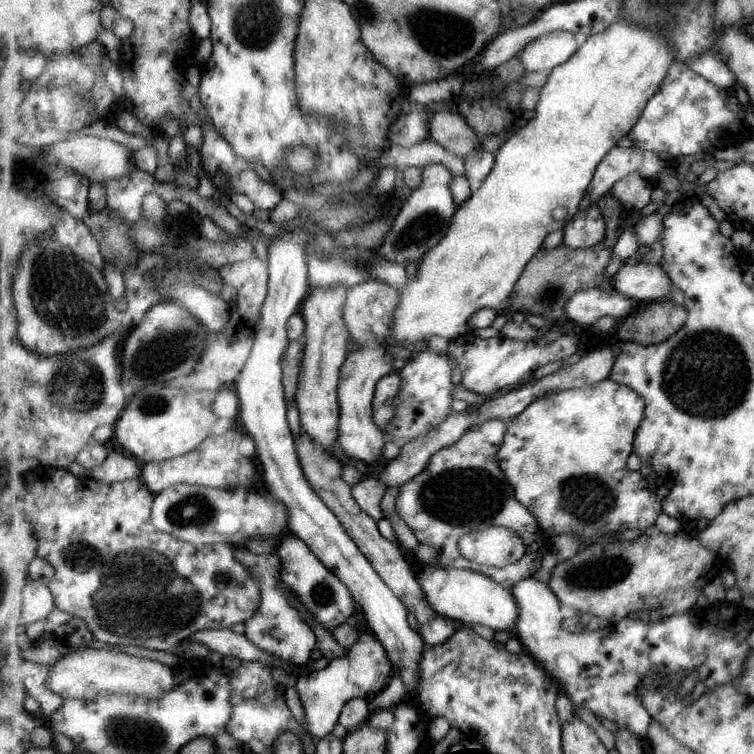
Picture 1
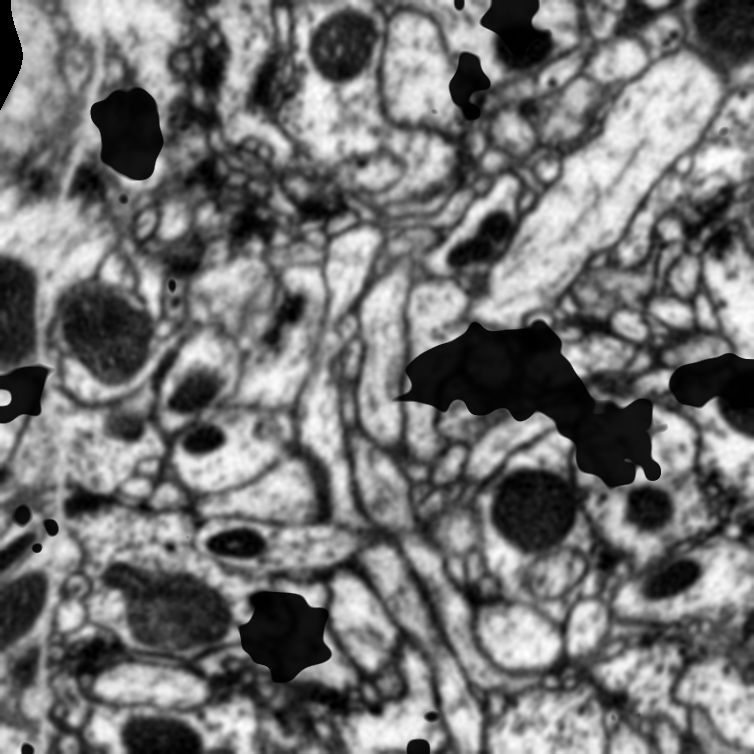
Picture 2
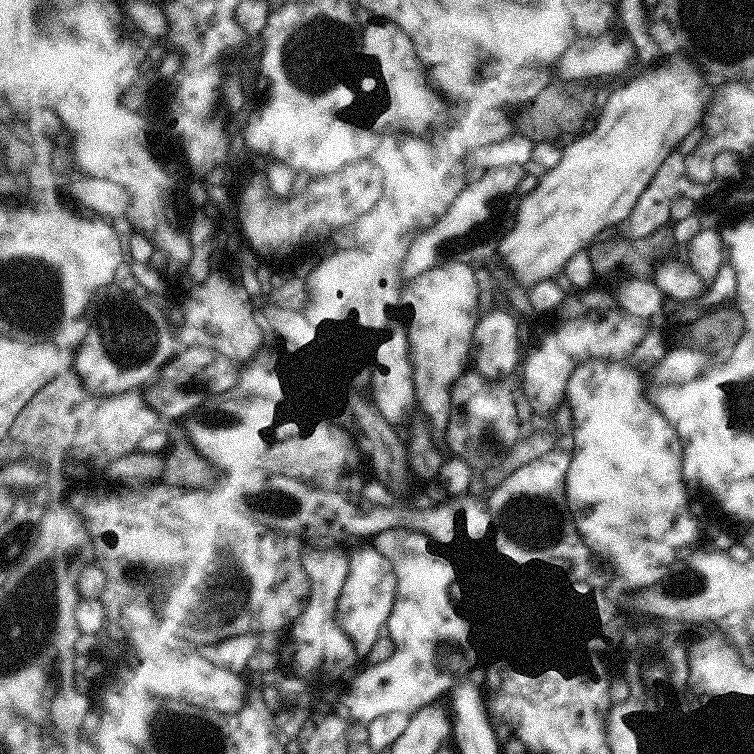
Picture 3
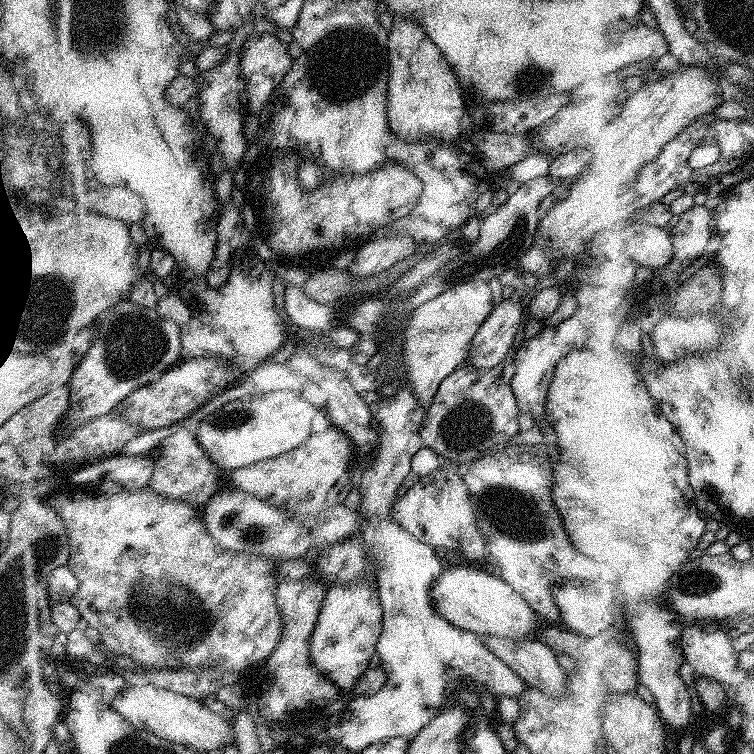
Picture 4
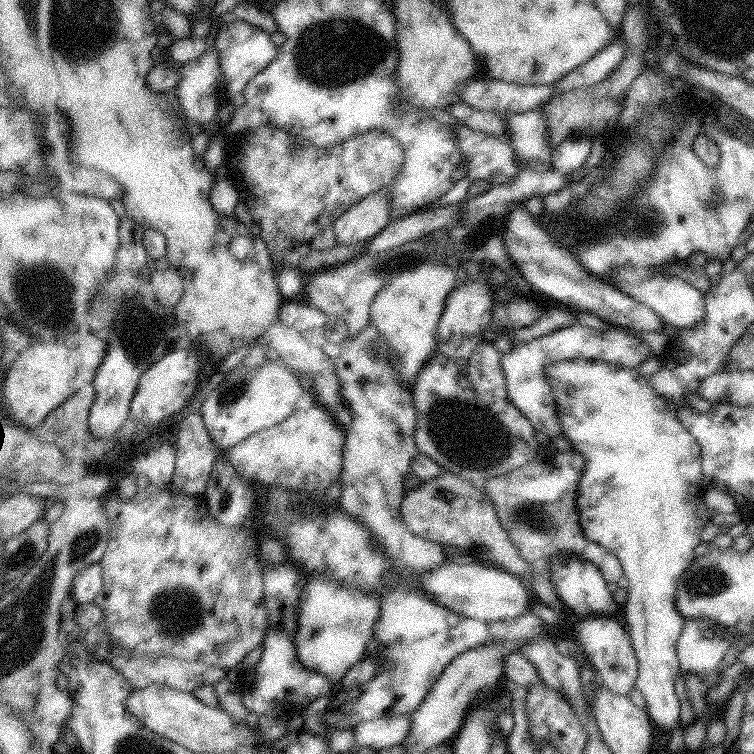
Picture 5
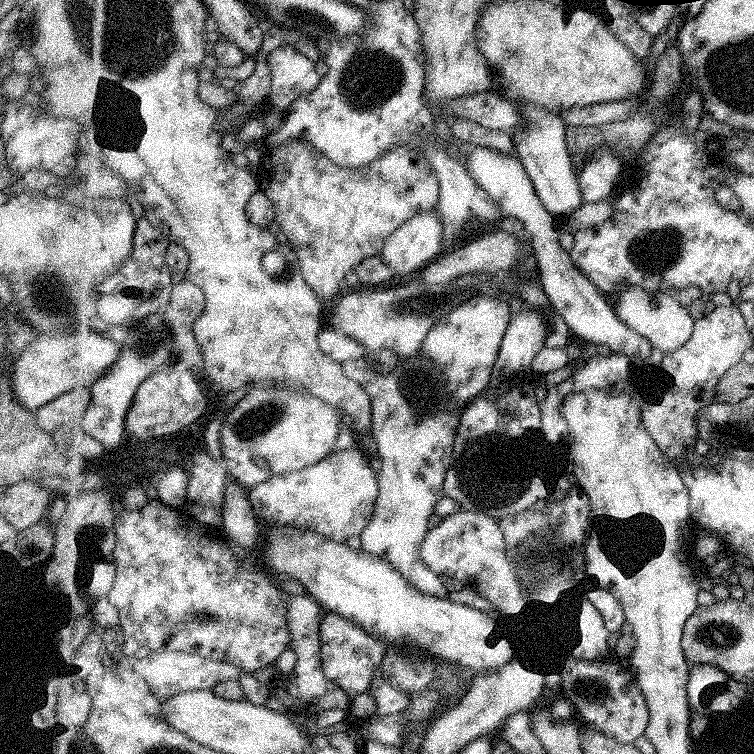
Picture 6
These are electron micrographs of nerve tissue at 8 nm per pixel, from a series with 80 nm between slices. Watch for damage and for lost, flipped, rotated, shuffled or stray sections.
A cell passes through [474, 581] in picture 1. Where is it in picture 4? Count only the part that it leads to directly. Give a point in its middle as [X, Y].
[482, 601]

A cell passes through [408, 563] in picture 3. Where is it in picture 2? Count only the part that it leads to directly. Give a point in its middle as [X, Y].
[416, 729]

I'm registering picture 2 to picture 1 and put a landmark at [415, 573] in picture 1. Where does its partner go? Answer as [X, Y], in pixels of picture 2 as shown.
[480, 623]

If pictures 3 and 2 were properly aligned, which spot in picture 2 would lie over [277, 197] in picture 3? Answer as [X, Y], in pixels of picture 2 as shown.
[310, 162]

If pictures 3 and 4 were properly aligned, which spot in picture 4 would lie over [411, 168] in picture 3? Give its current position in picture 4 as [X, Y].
[444, 176]

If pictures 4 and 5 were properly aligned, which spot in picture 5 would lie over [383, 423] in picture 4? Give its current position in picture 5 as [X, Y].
[366, 412]

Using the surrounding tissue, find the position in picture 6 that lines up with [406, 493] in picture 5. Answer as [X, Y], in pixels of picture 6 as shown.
[426, 536]

